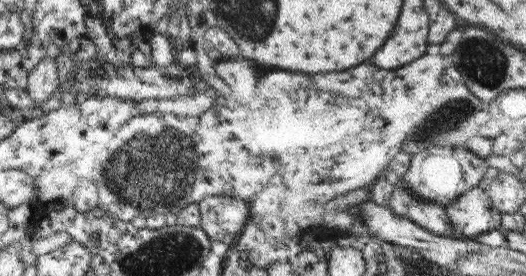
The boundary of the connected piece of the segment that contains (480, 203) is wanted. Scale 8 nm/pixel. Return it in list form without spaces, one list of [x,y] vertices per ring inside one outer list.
[[[490,165],[479,185],[443,206],[441,222],[445,222],[459,238],[475,238],[488,229],[500,228],[499,211],[488,204],[486,188],[499,170]]]

